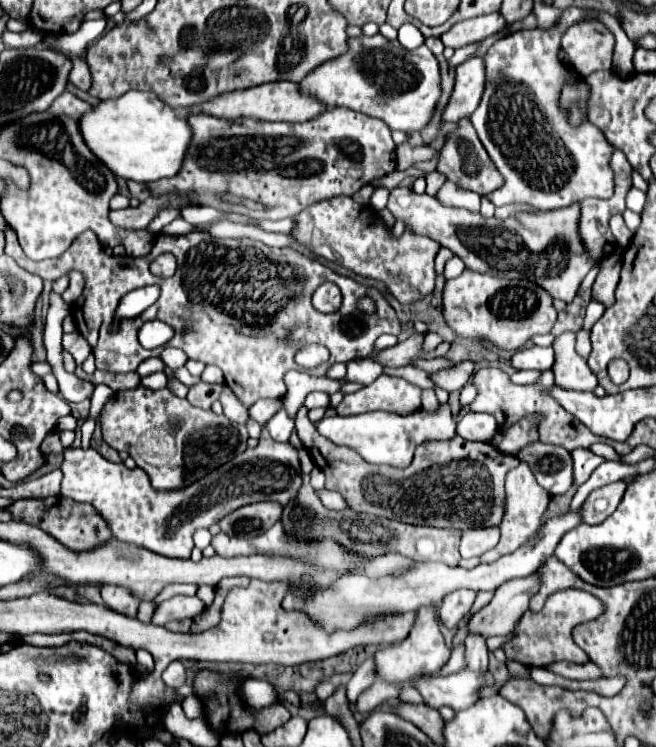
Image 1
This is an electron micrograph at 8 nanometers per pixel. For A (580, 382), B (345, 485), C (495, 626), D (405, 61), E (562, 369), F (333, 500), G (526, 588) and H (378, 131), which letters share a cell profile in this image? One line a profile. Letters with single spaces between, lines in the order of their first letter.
A E
B
C G
D
F
H

